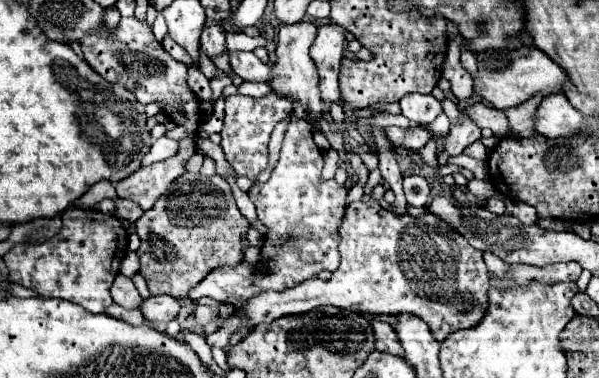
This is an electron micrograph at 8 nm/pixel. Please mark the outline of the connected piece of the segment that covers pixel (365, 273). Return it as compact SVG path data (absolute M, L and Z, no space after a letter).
M374 199L356 201L348 207L346 217L342 219L340 251L342 251L342 263L334 271L330 281L310 279L282 293L266 291L250 299L246 307L234 309L234 315L246 315L246 319L250 319L250 327L254 327L258 323L272 323L282 315L298 315L322 305L334 305L340 309L350 309L354 313L366 311L374 315L410 313L428 323L436 341L446 339L446 335L454 331L476 327L478 321L482 321L482 315L486 315L486 303L488 303L486 293L490 289L490 283L488 283L488 271L482 259L482 251L474 249L462 235L458 235L458 231L442 223L442 219L438 219L430 211L424 211L420 217L412 217L408 213L394 215L392 211L382 209L380 203Z

